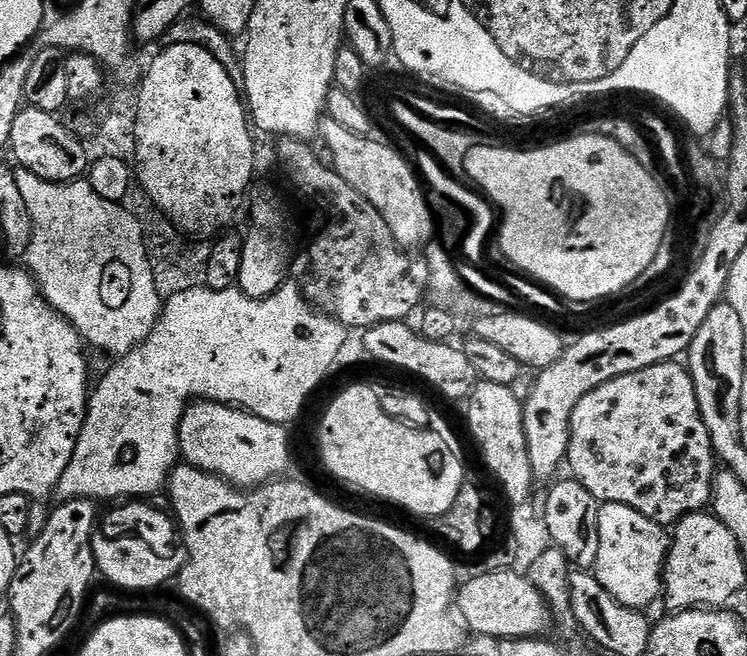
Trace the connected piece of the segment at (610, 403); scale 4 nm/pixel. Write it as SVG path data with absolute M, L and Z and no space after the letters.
M665 362L622 374L590 390L574 406L566 468L572 471L571 479L582 482L601 504L630 506L654 522L675 526L682 518L703 512L711 505L712 477L717 464L712 439L694 394L692 375L683 363Z

